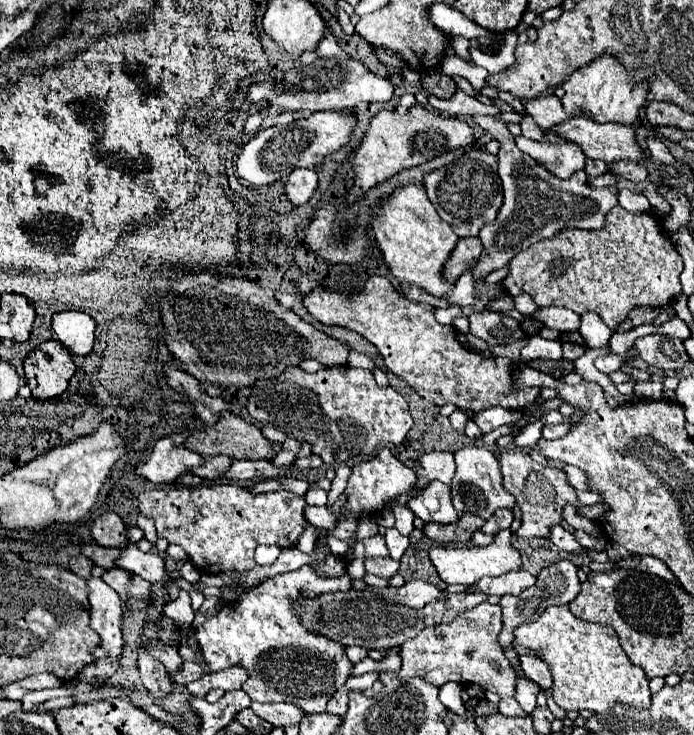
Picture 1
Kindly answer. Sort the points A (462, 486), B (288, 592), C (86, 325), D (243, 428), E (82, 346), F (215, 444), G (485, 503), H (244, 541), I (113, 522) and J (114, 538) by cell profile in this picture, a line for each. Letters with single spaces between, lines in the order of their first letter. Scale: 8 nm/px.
A G
B
C E
D F
H
I J

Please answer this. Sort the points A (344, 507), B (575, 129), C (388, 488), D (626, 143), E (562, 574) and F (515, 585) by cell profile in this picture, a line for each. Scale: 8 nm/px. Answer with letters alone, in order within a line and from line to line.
A C
B D
E
F

